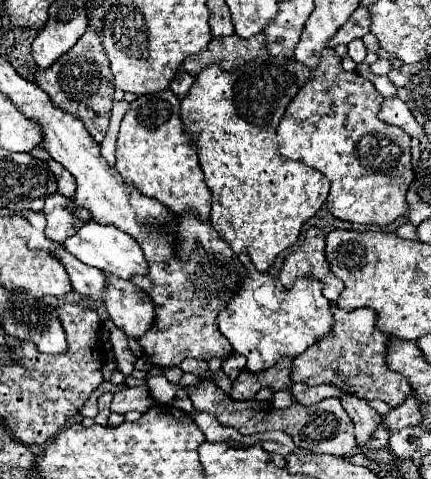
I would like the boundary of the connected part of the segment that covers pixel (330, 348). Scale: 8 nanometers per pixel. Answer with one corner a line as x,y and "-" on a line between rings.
331,303
331,309
335,317
335,335
331,335
331,339
323,339
323,343
315,343
315,347
309,347
291,363
291,381
305,385
335,385
367,401
381,399
391,407
403,403
413,389
401,373
391,371
387,365
391,337
379,331
377,315
367,307
343,311

